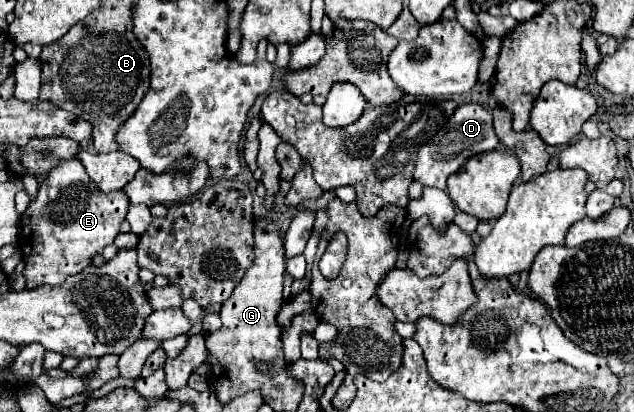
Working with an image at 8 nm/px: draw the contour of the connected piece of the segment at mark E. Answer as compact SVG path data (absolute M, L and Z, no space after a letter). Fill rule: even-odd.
M78 159L60 161L54 169L50 169L46 179L40 181L36 197L22 213L18 245L26 261L26 289L62 285L66 277L88 267L94 255L114 243L120 233L120 225L126 219L128 207L130 201L126 201L124 191L100 191Z

